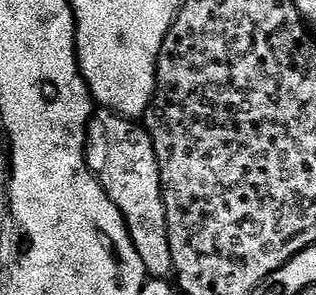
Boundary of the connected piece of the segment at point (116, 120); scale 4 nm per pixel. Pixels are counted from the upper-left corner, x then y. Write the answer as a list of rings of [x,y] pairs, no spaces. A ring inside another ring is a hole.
[[[108,110],[94,111],[89,119],[89,129],[85,131],[85,161],[125,220],[131,242],[139,258],[143,258],[146,273],[153,278],[168,277],[173,272],[173,259],[159,162],[148,131],[128,116]]]

